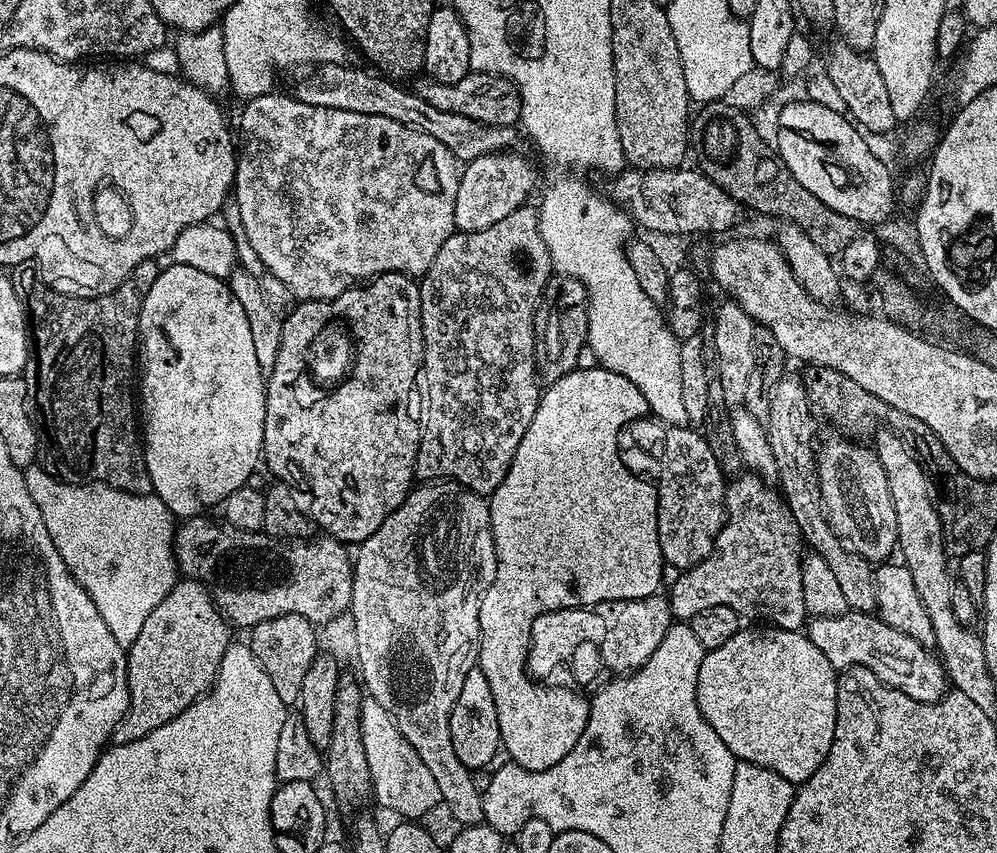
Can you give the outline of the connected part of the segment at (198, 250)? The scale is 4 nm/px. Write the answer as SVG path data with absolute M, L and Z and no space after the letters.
M205 222L203 224L191 224L178 238L174 238L174 246L166 254L168 264L174 266L194 266L205 274L214 274L214 278L226 281L231 288L234 298L238 298L239 305L246 312L246 322L250 322L250 338L254 338L254 355L258 357L260 371L267 374L272 371L274 358L278 358L278 346L280 345L281 317L274 314L266 306L266 298L262 298L262 286L260 276L251 276L248 272L236 272L232 277L232 267L236 264L238 253L236 251L236 239L233 238L227 227L216 222Z

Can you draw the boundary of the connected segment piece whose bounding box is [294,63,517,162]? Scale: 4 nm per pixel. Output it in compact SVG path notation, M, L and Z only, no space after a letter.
M343 64L319 65L294 91L295 99L306 102L310 106L322 106L334 110L350 110L354 114L374 114L382 118L390 118L407 128L418 130L422 134L430 134L430 138L438 138L446 150L456 157L457 161L467 162L486 156L491 152L502 152L513 147L516 140L515 127L491 128L488 124L474 122L474 118L466 118L462 114L450 114L446 110L438 110L430 106L415 91L408 92L399 83L364 68L348 68Z

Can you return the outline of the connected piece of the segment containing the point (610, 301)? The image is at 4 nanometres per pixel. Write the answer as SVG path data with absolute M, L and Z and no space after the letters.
M558 178L538 203L539 232L551 256L553 271L578 278L587 288L587 346L594 350L597 365L630 378L642 390L642 398L646 398L649 413L655 419L683 428L689 419L682 402L681 341L669 328L661 305L649 298L634 270L630 270L626 245L633 235L632 217L604 200L596 200L595 192L576 178Z

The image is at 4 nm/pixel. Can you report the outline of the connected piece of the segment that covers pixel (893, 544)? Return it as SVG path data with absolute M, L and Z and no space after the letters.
M836 438L828 440L824 445L819 445L816 452L816 469L820 479L820 497L824 503L824 514L828 524L838 534L842 543L848 545L852 551L857 552L862 558L870 562L884 562L889 559L891 552L898 548L896 535L896 515L894 504L890 498L890 486L886 482L886 470L882 470L882 462L878 462L875 451L871 447L863 448L863 443L852 438Z

